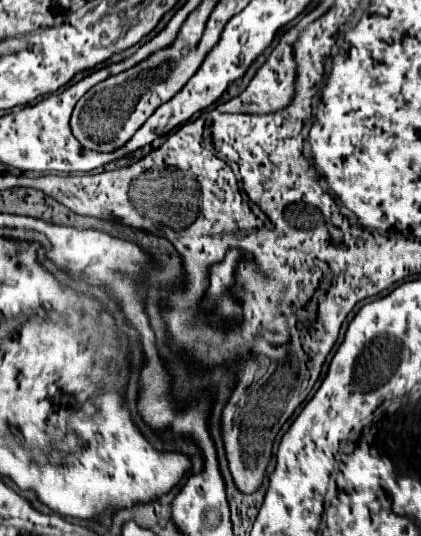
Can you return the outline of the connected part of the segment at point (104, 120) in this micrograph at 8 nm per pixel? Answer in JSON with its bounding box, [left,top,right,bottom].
[70,45,204,153]

